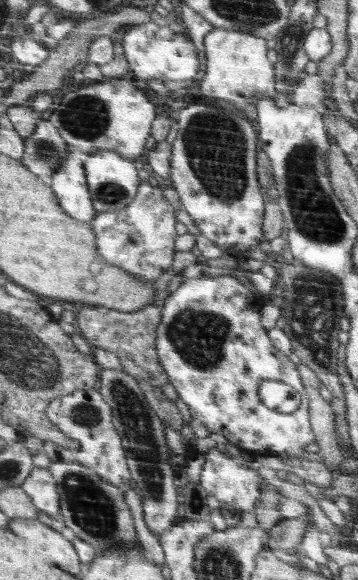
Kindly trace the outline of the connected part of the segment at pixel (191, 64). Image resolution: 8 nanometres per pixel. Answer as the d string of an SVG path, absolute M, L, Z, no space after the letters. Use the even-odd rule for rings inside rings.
M153 21L132 25L124 35L123 48L129 70L142 80L190 80L200 70L198 53L190 36L174 33L169 25L160 26Z

